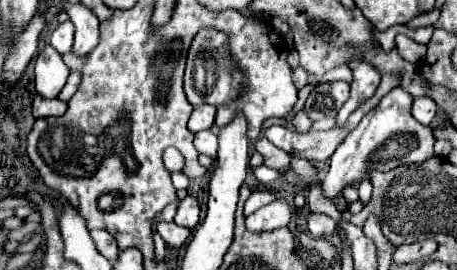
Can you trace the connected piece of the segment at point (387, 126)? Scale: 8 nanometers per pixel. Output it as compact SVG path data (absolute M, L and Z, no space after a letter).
M393 88L377 108L373 108L361 122L359 126L349 132L349 136L341 142L341 146L333 152L329 158L329 172L323 182L323 194L325 198L333 200L341 190L349 184L357 184L363 176L367 176L371 170L379 172L389 172L397 166L405 164L421 164L429 156L435 156L433 152L433 130L429 126L417 124L411 116L411 102L413 98L401 90Z

